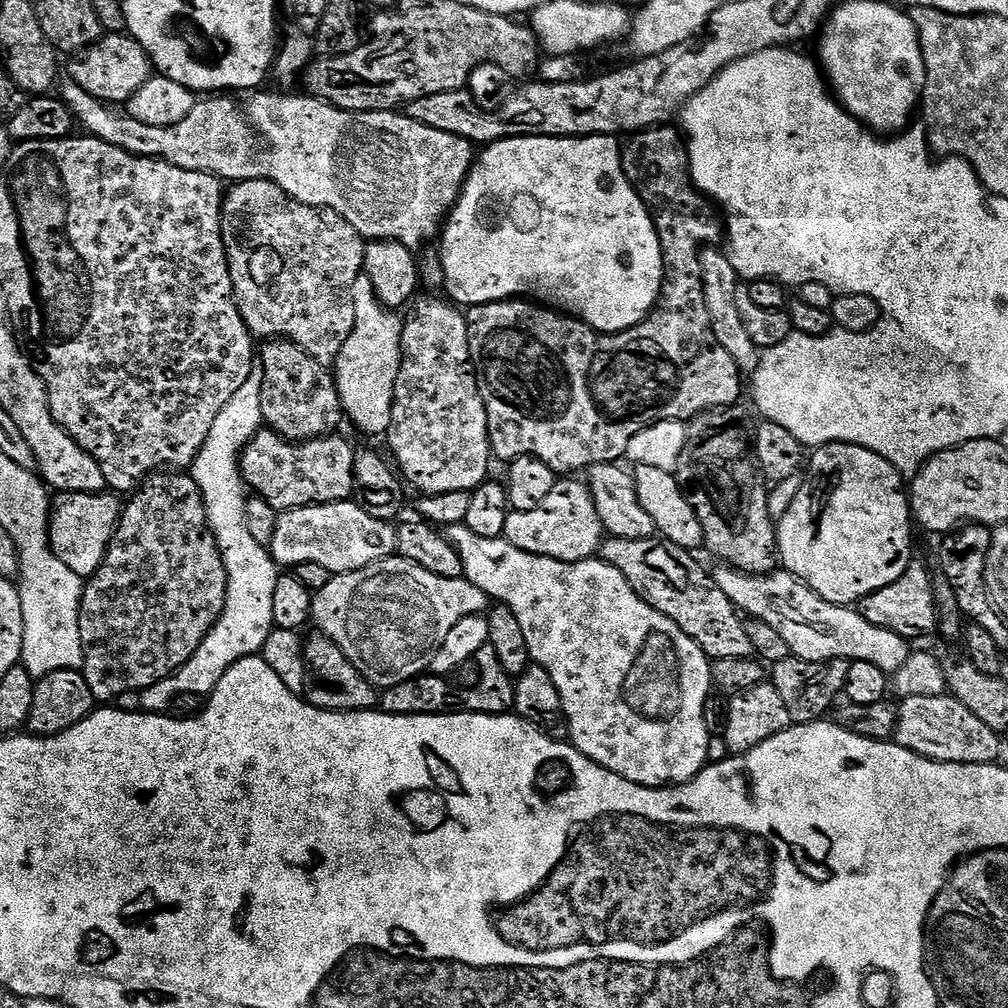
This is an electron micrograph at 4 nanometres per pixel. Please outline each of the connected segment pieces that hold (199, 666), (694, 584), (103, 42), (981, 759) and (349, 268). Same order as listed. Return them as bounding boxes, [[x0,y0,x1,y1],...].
[[140,366,278,714],[599,536,753,661],[66,34,154,105],[894,694,1001,764],[220,178,366,365]]

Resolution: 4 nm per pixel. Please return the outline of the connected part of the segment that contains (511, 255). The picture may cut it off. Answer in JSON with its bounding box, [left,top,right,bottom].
[438,136,664,332]

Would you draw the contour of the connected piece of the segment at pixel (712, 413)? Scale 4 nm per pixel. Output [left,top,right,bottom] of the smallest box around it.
[674,407,778,576]

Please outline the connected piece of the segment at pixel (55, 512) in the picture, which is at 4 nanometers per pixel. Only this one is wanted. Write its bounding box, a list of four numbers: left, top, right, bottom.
[48,490,121,578]

